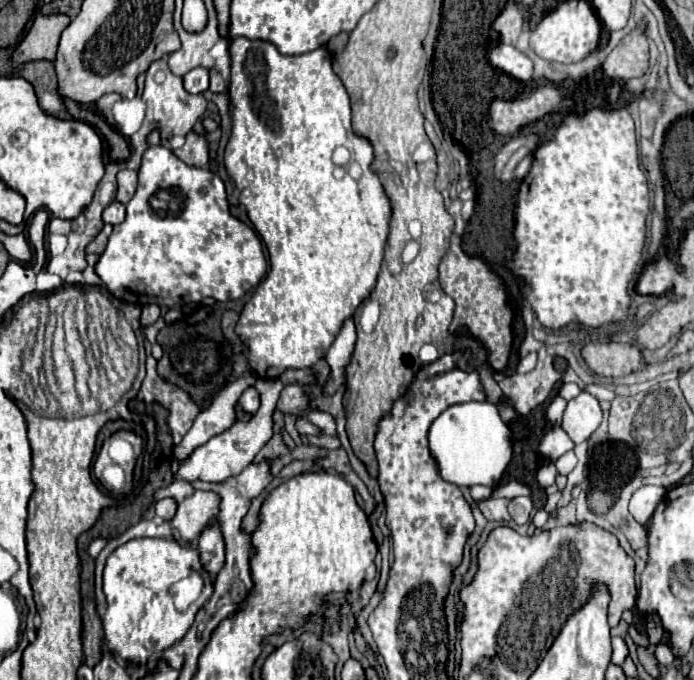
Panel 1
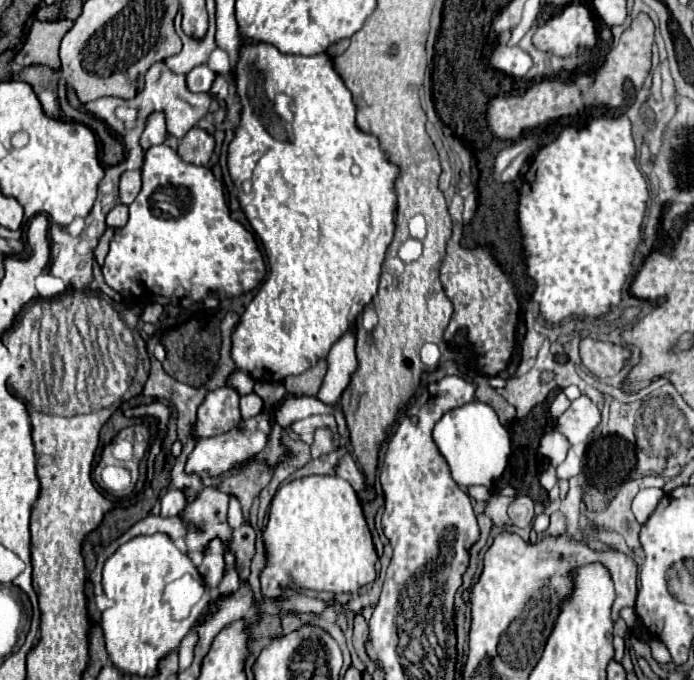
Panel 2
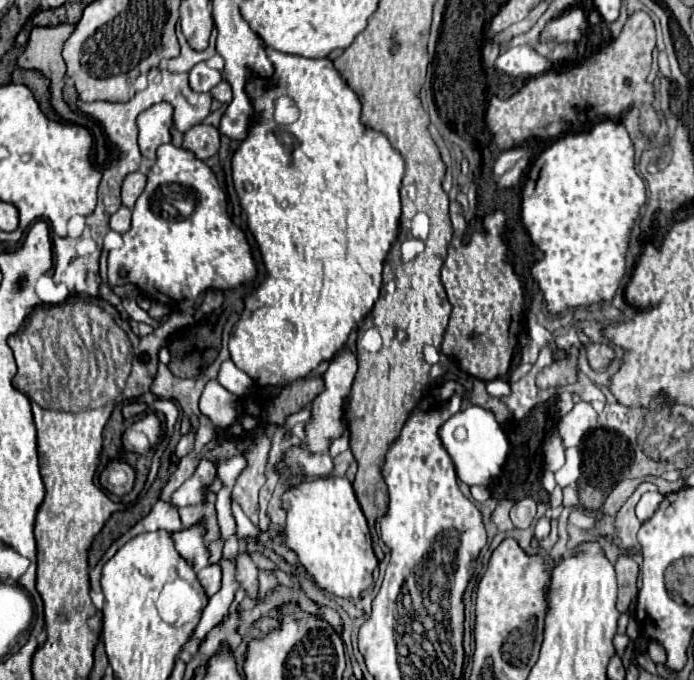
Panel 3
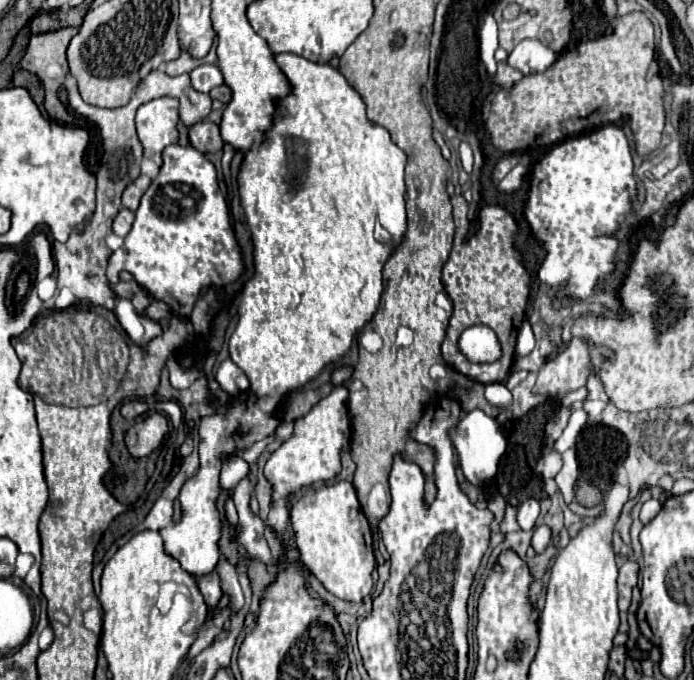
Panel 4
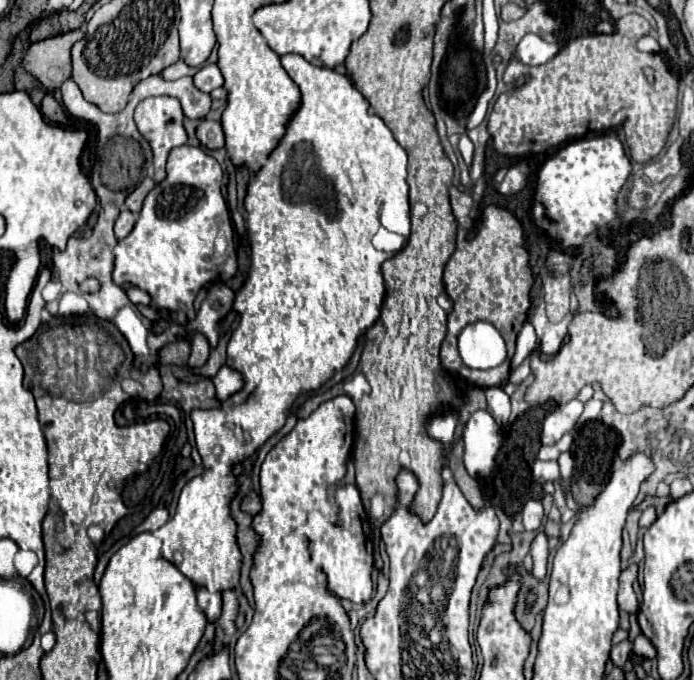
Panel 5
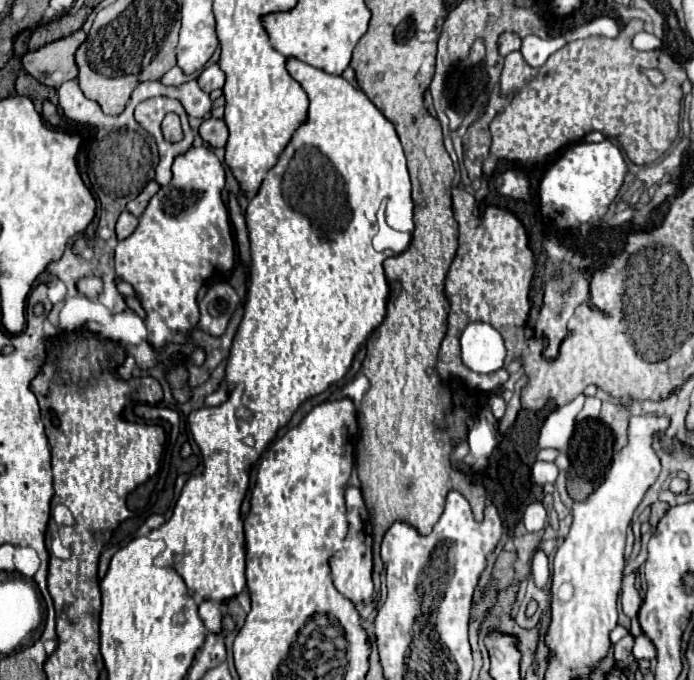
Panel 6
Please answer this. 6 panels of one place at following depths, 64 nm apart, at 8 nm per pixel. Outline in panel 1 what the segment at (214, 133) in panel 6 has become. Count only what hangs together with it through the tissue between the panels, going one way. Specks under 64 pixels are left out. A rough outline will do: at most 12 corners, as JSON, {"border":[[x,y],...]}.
{"border":[[194,132],[174,154],[198,168],[210,160],[208,140]]}

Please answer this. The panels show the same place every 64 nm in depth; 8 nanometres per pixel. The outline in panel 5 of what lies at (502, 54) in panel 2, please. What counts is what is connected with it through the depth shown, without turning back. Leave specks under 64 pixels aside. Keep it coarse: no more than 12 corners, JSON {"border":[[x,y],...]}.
{"border":[[526,34],[516,46],[516,56],[528,66],[546,64],[558,42],[544,42]]}

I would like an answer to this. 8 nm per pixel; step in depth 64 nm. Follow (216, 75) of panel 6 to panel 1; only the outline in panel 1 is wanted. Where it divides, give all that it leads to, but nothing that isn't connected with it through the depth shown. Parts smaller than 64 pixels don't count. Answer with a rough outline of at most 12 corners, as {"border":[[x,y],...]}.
{"border":[[194,68],[184,76],[190,94],[208,90],[208,68]]}

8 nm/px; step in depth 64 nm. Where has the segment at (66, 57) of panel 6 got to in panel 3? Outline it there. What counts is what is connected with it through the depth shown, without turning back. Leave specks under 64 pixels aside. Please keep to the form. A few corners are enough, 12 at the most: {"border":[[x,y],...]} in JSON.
{"border":[[72,24],[34,28],[18,58],[50,82],[52,110],[66,122],[98,132],[90,116],[62,100],[66,64],[62,46]]}

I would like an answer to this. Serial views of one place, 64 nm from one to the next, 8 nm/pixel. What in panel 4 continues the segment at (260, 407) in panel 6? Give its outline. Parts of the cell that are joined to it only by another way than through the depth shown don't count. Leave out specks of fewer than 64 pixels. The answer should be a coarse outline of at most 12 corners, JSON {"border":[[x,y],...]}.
{"border":[[330,64],[240,166],[254,276],[160,531],[220,562],[222,462],[338,364],[407,230],[407,156]]}

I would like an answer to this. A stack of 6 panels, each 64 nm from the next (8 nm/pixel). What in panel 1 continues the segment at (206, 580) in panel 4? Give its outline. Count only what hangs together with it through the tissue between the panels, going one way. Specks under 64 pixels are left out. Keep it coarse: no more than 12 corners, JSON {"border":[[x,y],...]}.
{"border":[[218,526],[198,540],[202,566],[214,578],[224,564],[224,540]]}

